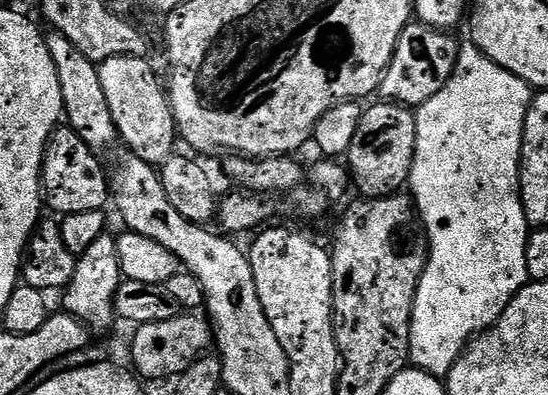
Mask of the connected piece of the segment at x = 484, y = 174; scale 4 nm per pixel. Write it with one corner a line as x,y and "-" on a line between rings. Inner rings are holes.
466,43
458,50
458,58
456,59
456,67
452,71
452,75
448,79
448,83
440,91
436,91
436,95
432,95
432,99
428,99
428,103
417,106
416,109
416,151
414,152
414,162
412,163
412,171
410,172
410,179
408,182
408,193
412,198
415,210
421,220
423,230
426,235
427,242
430,247
430,258
426,260
426,266
422,272
422,278
418,281
418,290
414,296
414,310
412,311
412,319
410,320
410,365
415,369
423,369
425,373
430,373
439,379
445,379
452,371
452,367
461,359
463,353
466,352
467,345
474,340
480,333
486,332
488,329
493,329
495,323
500,319
500,315
504,315
504,311
508,307
508,303
512,303
514,296
523,289
530,281
528,275
528,259
526,258
526,241
532,232
532,226
526,220
526,212
522,206
522,195
520,192
520,166
522,164
522,136
524,135
524,119
528,115
528,107
532,100
532,88
524,79
518,78
512,71
505,70
504,67
498,66
488,55
484,55
482,50
473,43

